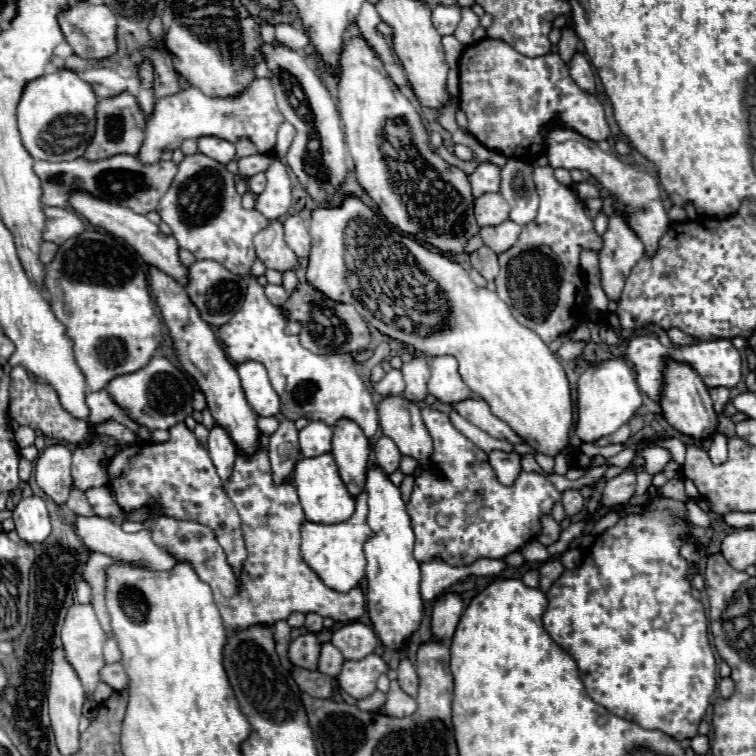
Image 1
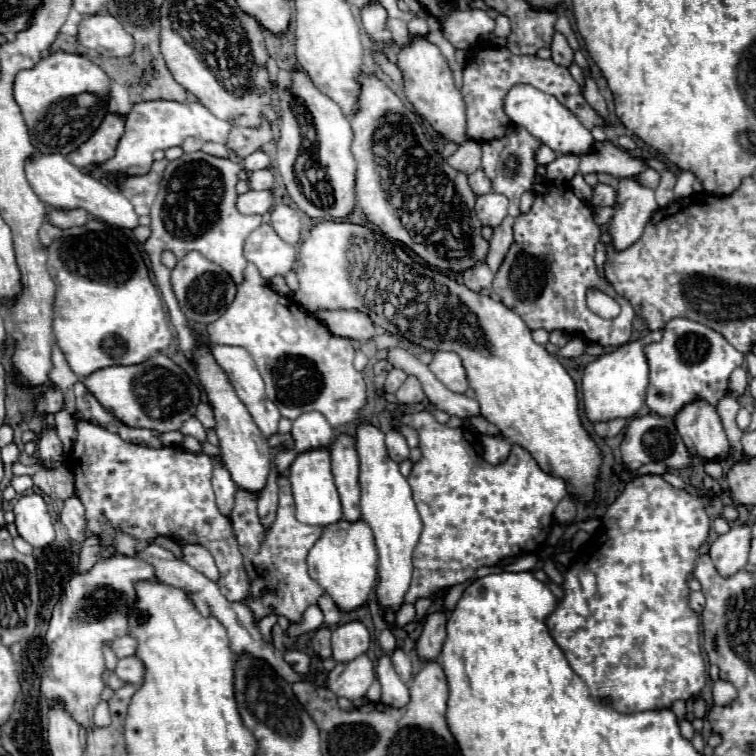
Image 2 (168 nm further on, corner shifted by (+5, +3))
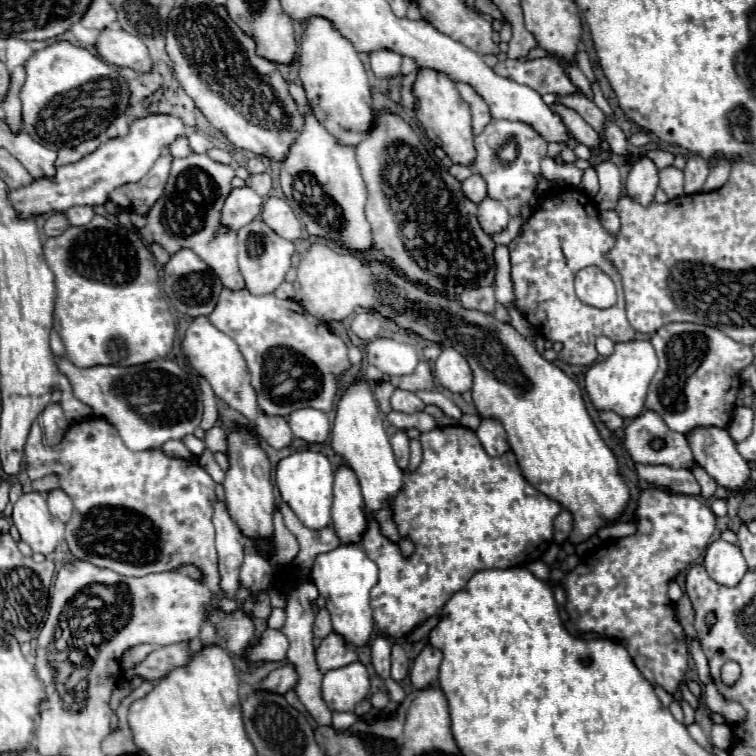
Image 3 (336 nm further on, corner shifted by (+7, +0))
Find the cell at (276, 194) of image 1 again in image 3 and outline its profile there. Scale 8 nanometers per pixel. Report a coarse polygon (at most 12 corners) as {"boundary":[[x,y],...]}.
{"boundary":[[250,187],[230,191],[220,223],[238,231],[262,211]]}

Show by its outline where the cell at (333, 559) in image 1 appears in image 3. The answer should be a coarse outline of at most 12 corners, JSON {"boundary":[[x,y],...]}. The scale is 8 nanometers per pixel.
{"boundary":[[358,543],[316,557],[312,579],[348,647],[374,631],[376,563]]}

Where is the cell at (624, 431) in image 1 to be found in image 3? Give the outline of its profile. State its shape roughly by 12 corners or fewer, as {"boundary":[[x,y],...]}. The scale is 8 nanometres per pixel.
{"boundary":[[602,411],[600,419],[610,431],[622,427],[622,417],[614,411]]}

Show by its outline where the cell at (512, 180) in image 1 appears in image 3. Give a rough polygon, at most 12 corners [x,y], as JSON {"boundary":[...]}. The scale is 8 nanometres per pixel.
{"boundary":[[492,119],[472,171],[512,217],[528,205],[548,143],[528,123]]}

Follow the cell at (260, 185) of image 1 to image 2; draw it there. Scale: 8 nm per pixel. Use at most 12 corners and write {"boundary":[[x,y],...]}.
{"boundary":[[270,168],[248,174],[252,190],[272,188]]}

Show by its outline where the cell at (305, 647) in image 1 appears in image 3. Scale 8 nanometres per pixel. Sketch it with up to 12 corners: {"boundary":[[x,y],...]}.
{"boundary":[[292,665],[274,669],[260,685],[262,691],[284,695],[298,681]]}

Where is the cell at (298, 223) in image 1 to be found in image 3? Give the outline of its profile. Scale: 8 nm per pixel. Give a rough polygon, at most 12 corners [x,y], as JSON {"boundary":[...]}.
{"boundary":[[268,197],[262,221],[288,241],[302,225],[284,199]]}

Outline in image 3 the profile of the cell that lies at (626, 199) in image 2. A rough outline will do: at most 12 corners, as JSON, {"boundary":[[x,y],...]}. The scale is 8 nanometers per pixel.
{"boundary":[[638,159],[626,179],[626,193],[650,205],[658,189],[658,167]]}

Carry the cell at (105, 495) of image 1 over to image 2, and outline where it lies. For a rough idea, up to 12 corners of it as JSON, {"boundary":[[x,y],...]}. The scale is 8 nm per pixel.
{"boundary":[[84,540],[78,572],[88,572],[98,562],[102,540]]}

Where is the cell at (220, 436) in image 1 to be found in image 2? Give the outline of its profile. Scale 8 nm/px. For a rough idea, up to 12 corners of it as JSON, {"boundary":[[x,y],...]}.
{"boundary":[[212,456],[212,486],[218,508],[230,516],[236,484],[222,464]]}

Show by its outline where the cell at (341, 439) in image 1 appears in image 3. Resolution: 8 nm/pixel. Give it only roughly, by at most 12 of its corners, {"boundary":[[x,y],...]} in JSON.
{"boundary":[[350,467],[336,471],[332,525],[342,543],[360,543],[368,525]]}

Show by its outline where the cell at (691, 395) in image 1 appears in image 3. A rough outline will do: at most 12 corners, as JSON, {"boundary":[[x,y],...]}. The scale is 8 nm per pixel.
{"boundary":[[726,429],[688,435],[694,461],[728,491],[746,489],[750,465]]}

